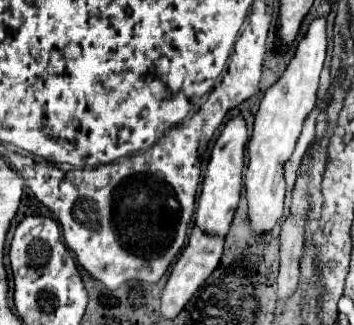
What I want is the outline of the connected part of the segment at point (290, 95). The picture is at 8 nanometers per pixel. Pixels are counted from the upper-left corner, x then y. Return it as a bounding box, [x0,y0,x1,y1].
[245,16,327,234]

